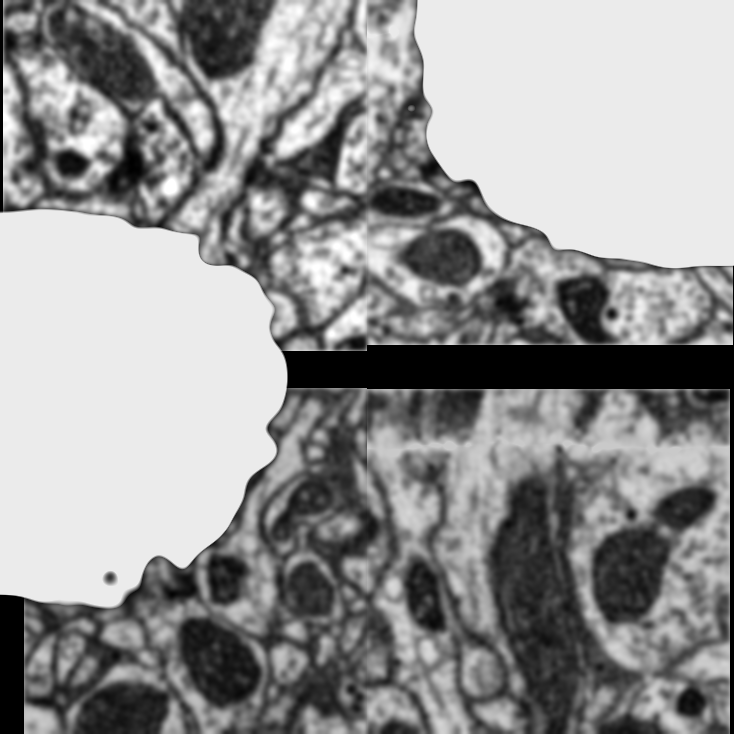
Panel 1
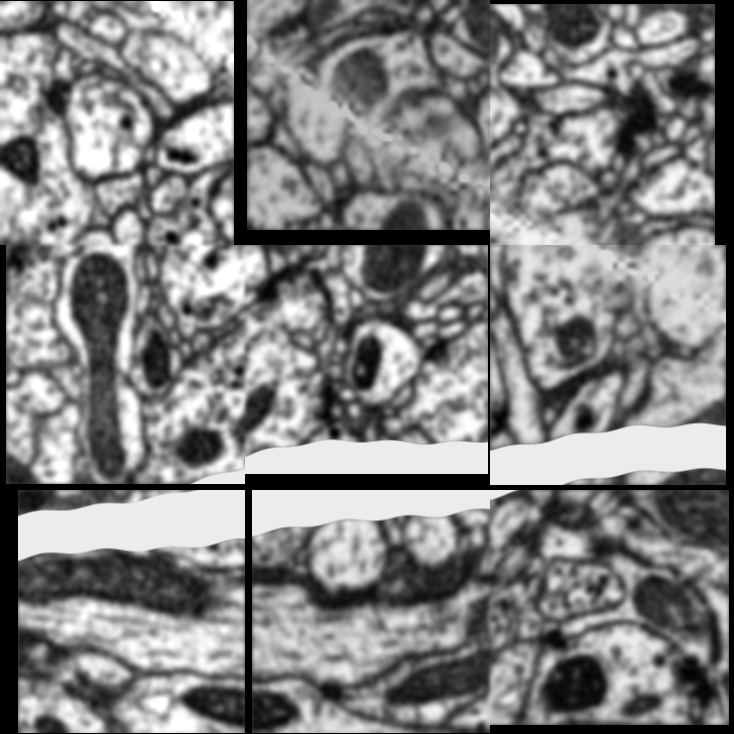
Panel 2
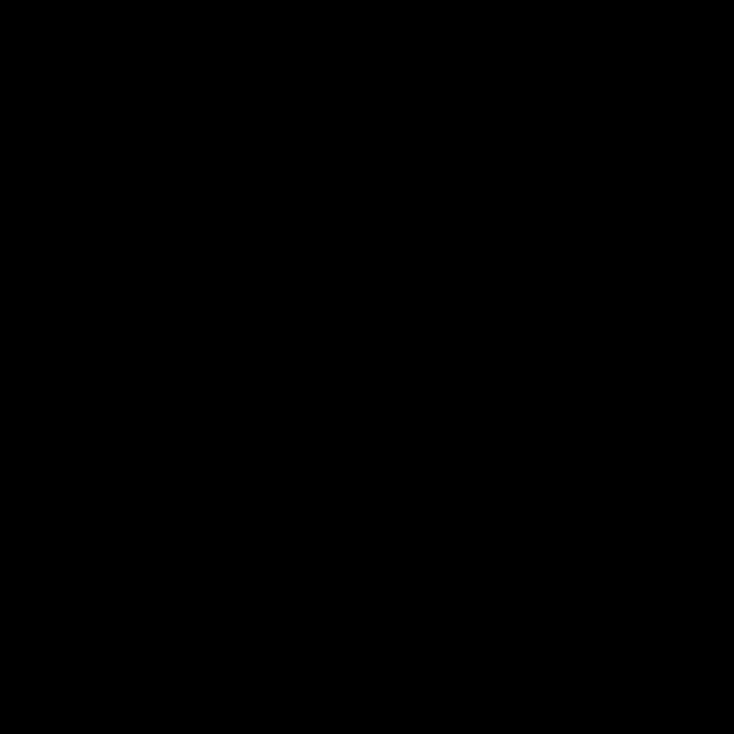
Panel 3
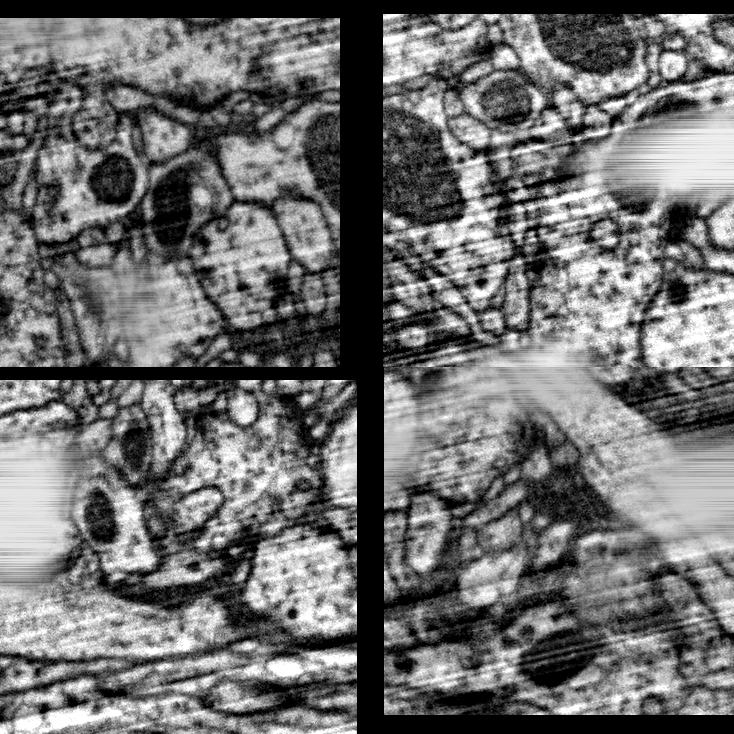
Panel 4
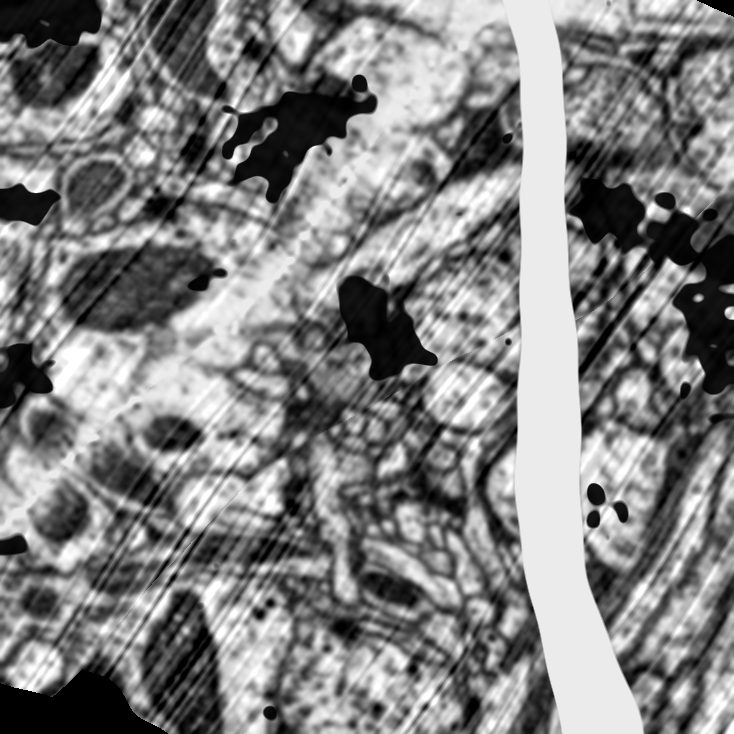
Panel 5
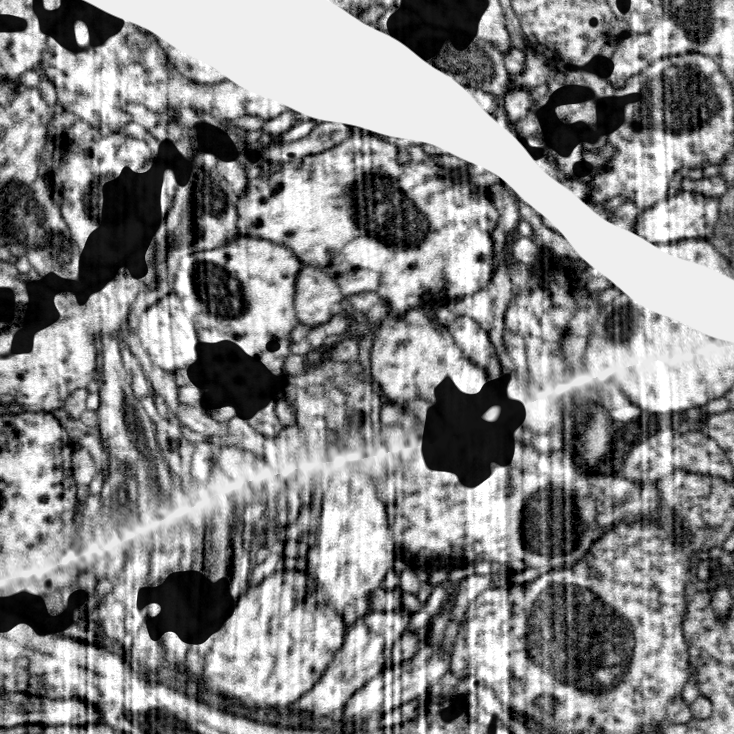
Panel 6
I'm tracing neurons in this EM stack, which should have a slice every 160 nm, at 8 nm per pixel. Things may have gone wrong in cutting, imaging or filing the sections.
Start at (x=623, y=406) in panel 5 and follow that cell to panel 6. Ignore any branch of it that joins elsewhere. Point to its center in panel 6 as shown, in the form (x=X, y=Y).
(x=368, y=644)

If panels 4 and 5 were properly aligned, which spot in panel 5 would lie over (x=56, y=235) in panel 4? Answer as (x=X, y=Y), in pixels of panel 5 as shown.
(x=98, y=582)

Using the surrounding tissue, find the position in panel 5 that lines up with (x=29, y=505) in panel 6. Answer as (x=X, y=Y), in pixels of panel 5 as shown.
(x=385, y=685)

